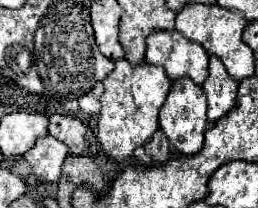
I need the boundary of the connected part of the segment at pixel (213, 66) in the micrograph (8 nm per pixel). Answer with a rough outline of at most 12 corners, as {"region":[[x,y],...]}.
{"region":[[217,56],[201,86],[209,102],[209,122],[235,106],[239,84]]}

